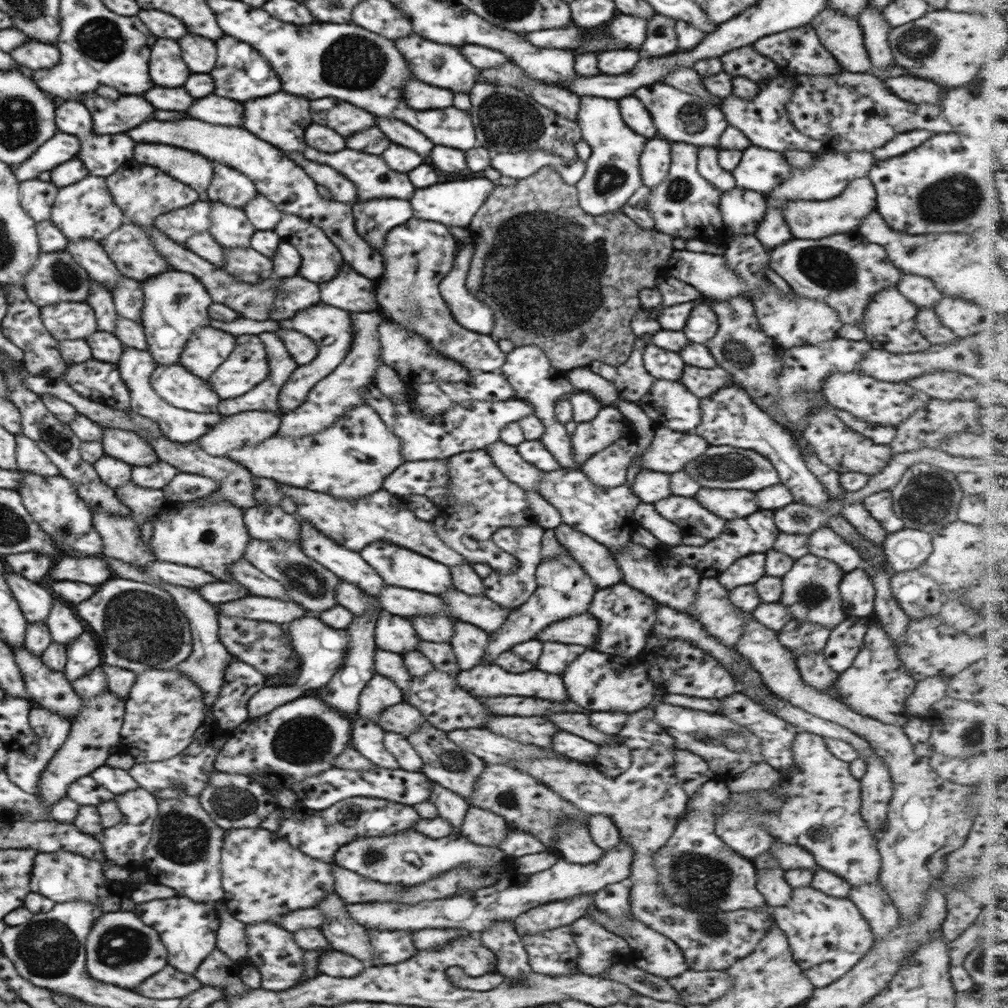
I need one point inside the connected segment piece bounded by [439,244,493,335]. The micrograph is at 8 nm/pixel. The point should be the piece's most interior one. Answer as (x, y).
(469, 312)

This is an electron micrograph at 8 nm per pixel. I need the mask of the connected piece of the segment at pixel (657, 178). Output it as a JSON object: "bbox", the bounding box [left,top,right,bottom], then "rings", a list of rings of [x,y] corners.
{"bbox":[639,139,671,187],"rings":[[[648,139],[639,159],[644,186],[655,187],[668,175],[671,166],[671,143],[664,139]]]}

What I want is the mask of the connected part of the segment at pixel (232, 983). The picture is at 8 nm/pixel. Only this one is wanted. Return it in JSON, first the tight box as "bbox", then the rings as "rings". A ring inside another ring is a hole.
{"bbox":[194,948,252,997],"rings":[[[216,948],[198,965],[194,975],[202,985],[225,988],[223,997],[240,996],[252,989],[239,977],[241,967],[241,961],[230,960]]]}

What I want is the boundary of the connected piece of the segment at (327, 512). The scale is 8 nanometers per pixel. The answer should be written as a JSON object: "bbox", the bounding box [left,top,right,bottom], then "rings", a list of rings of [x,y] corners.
{"bbox":[278,483,468,567],"rings":[[[278,483],[285,497],[290,497],[297,504],[296,516],[301,520],[309,519],[322,534],[336,541],[347,549],[360,552],[368,544],[377,540],[389,540],[404,548],[431,558],[448,567],[468,563],[461,554],[452,550],[438,538],[432,521],[420,520],[406,508],[402,497],[380,489],[362,498],[340,499],[322,492],[298,488],[289,484]]]}

